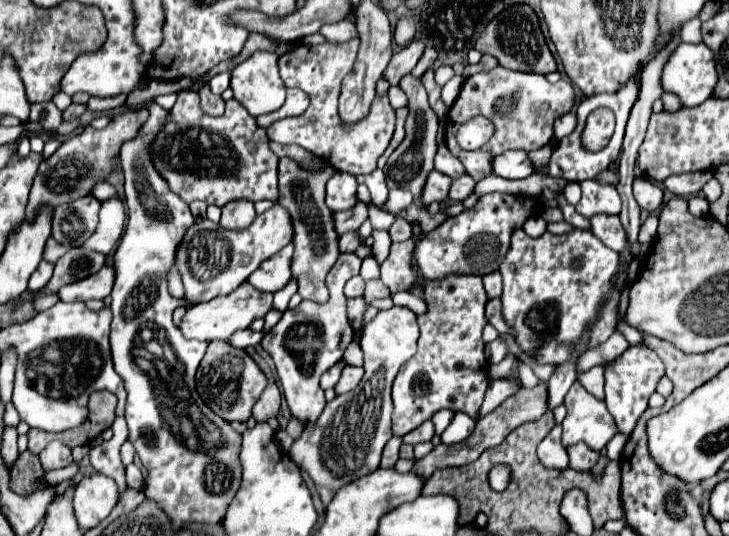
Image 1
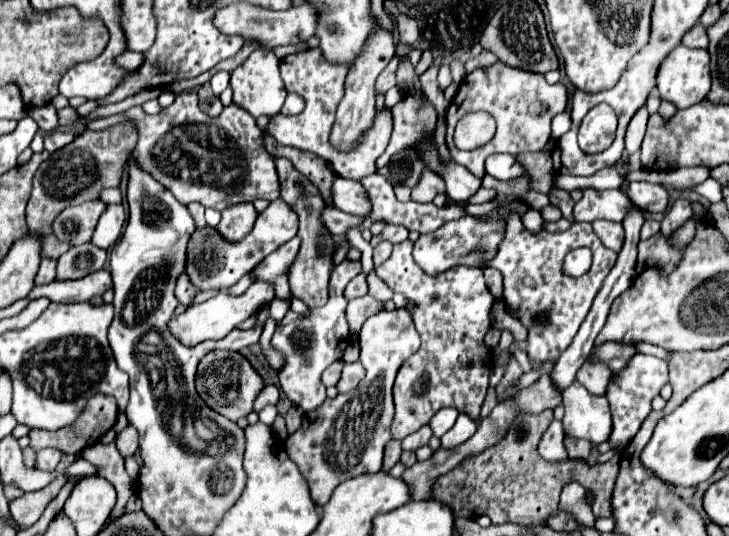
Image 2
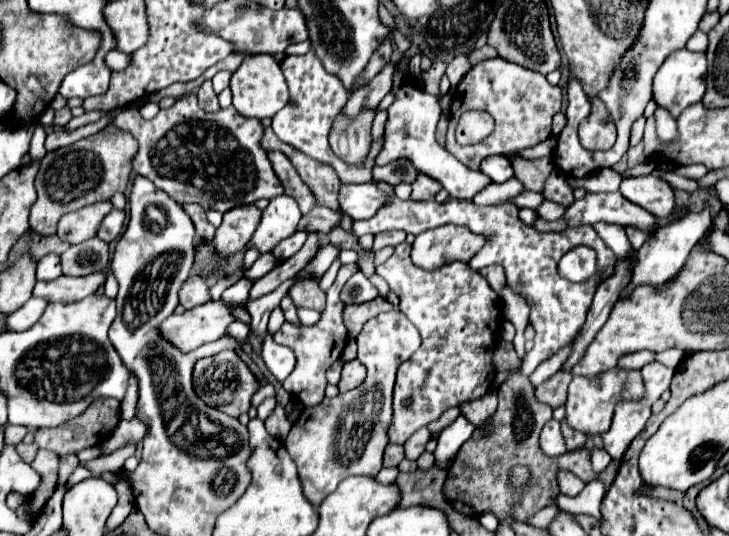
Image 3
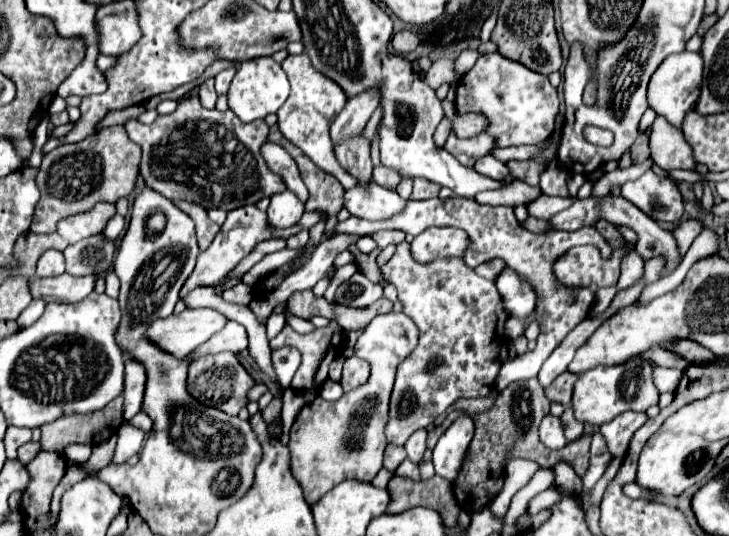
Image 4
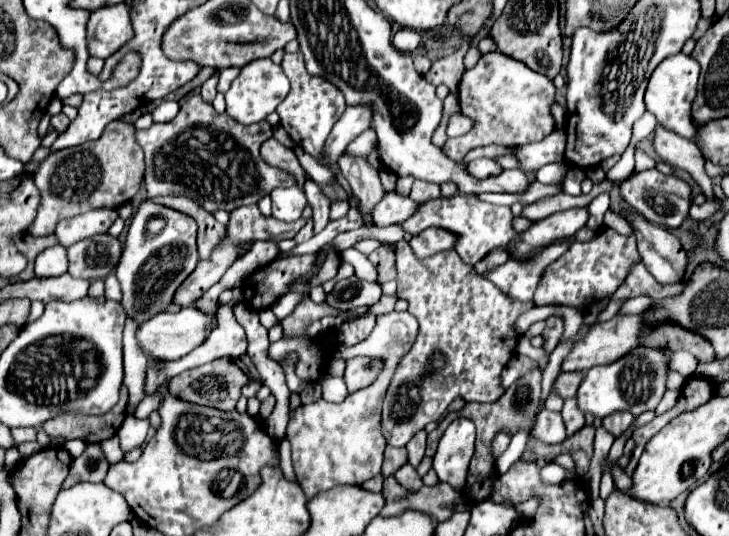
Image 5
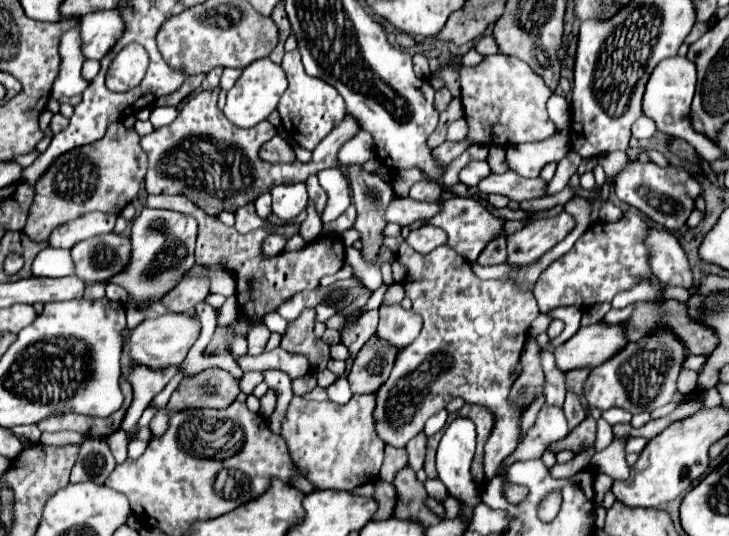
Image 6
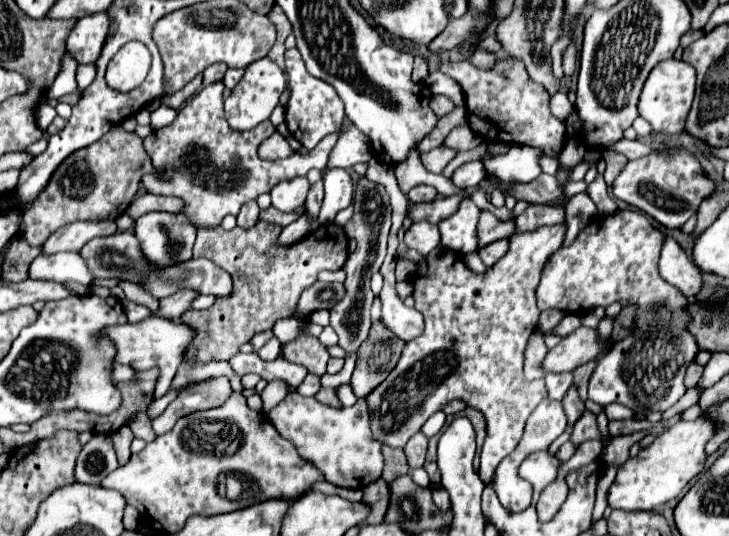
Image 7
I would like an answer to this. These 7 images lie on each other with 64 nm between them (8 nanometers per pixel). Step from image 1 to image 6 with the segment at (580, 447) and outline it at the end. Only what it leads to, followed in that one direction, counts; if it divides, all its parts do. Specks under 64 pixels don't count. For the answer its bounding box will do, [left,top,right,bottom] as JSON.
[562,392,586,428]

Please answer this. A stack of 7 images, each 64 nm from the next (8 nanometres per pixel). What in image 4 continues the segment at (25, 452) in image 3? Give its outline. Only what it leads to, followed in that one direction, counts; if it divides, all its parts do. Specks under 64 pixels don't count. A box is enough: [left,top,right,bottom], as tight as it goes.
[18,442,40,462]

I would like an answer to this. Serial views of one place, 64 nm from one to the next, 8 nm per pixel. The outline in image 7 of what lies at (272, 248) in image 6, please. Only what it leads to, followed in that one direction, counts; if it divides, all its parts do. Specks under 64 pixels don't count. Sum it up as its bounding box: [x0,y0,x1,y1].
[280,214,310,246]

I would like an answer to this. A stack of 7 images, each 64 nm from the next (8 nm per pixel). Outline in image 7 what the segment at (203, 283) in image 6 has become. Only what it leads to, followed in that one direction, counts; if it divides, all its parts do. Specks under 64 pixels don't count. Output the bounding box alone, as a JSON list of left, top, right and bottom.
[152,290,198,320]

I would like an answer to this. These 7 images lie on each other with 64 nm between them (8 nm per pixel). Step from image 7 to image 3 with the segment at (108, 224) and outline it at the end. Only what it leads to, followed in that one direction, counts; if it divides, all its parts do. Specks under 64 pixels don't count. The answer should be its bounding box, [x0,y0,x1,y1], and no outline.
[58,202,112,244]

